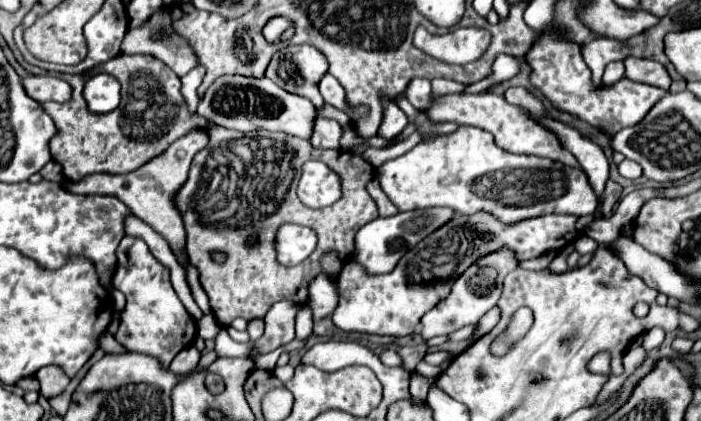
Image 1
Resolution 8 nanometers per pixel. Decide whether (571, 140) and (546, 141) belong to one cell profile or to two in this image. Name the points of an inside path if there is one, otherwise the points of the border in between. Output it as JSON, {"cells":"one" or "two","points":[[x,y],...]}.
{"cells":"two","points":[[537,120],[548,130],[554,132],[560,139],[562,146],[576,157],[581,166],[580,170]]}

